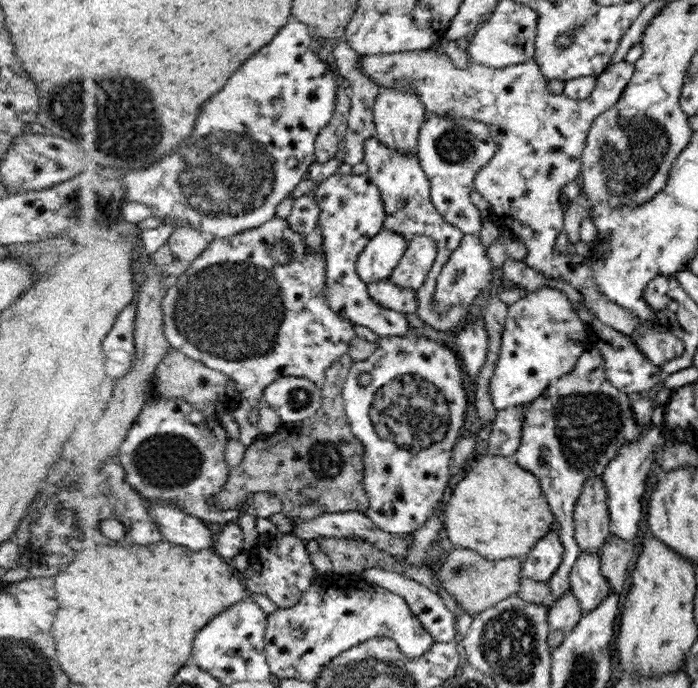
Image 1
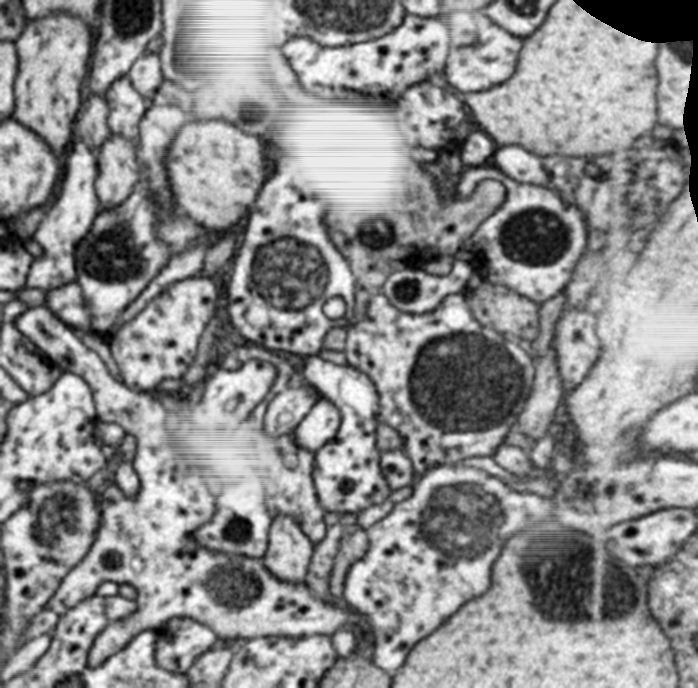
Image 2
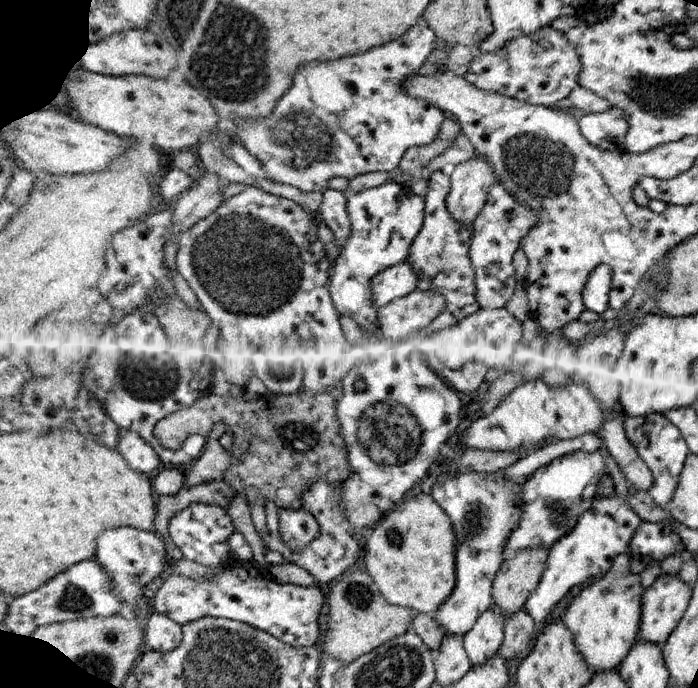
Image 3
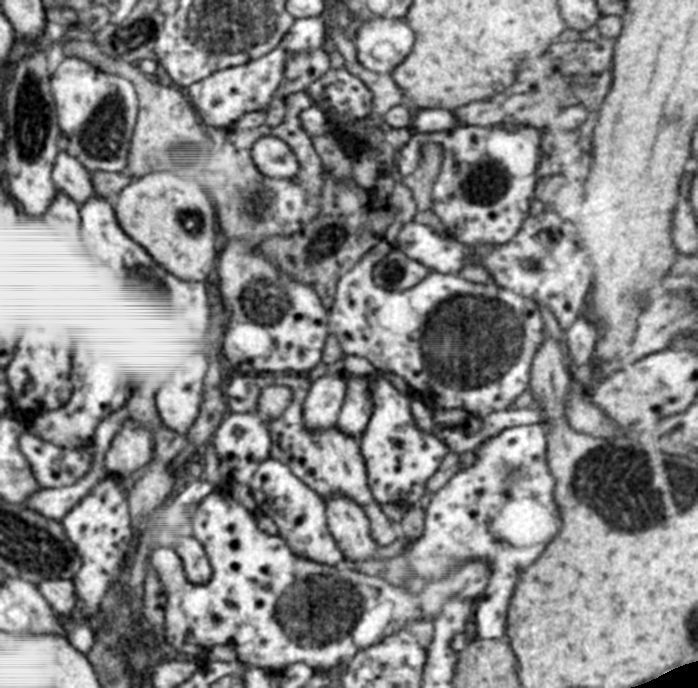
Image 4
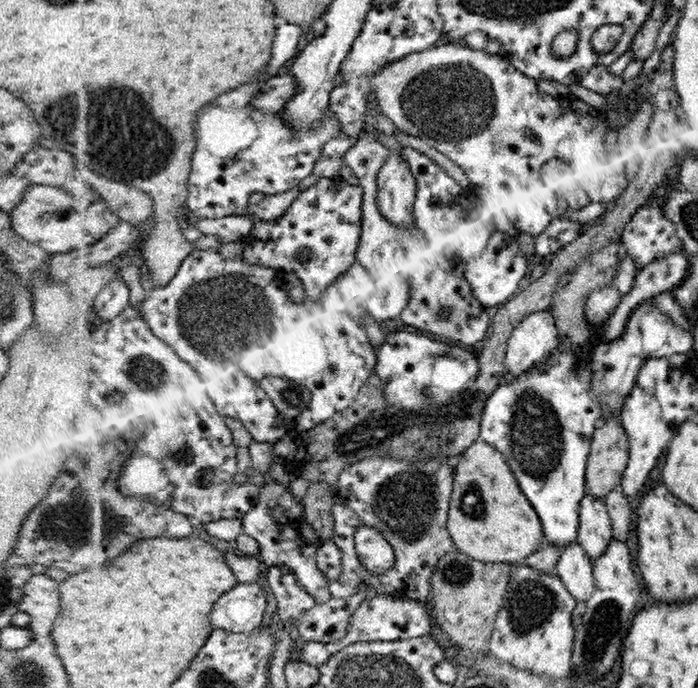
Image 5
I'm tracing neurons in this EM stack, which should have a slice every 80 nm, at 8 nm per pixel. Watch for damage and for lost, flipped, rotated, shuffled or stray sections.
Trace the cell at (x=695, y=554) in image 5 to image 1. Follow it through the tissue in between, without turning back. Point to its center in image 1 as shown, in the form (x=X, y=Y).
(x=657, y=625)

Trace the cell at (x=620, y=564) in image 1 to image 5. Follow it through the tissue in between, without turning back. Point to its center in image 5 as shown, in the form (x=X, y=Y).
(x=618, y=506)

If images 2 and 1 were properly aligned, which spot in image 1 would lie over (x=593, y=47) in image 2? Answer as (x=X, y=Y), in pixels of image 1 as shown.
(x=120, y=653)

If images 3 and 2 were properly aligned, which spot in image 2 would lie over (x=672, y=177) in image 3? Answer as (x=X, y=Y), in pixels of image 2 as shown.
(x=103, y=622)

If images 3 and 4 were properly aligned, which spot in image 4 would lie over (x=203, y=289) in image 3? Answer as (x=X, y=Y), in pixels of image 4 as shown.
(x=487, y=294)

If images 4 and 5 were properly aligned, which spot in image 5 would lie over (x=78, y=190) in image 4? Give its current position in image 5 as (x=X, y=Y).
(x=572, y=566)

